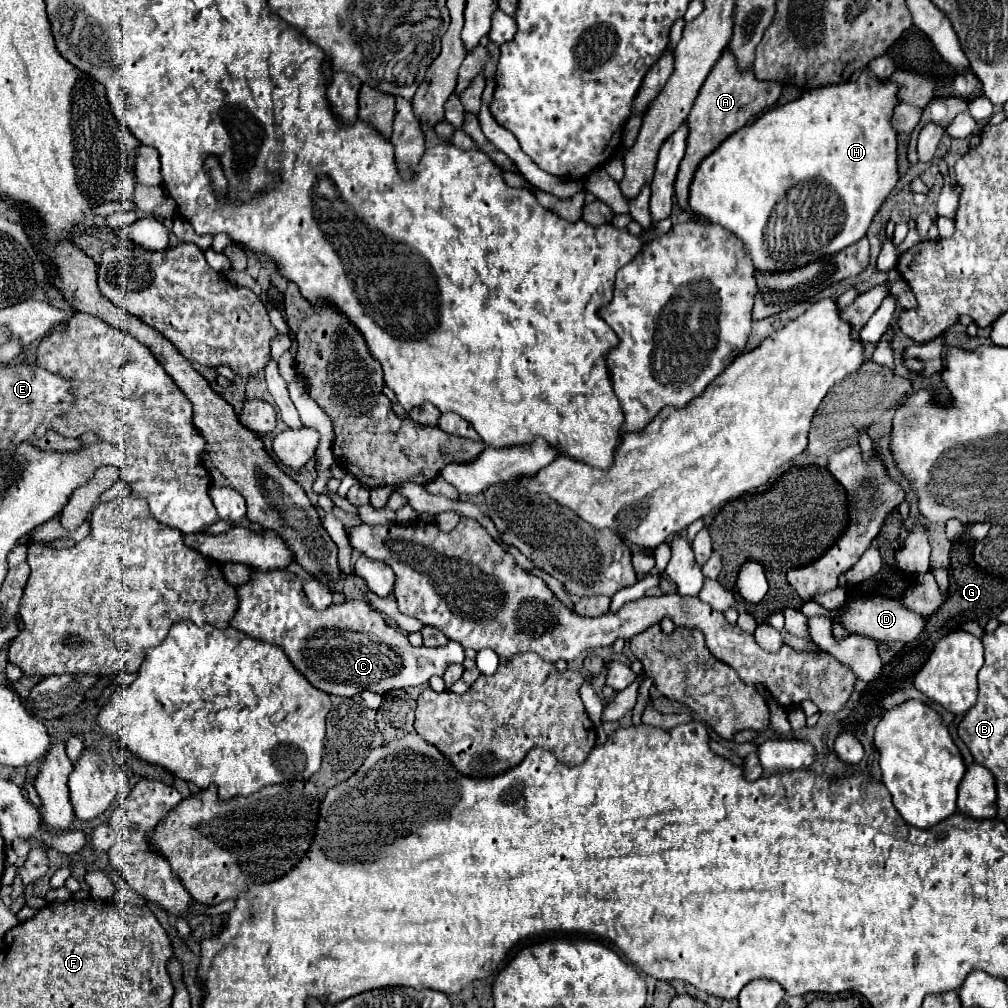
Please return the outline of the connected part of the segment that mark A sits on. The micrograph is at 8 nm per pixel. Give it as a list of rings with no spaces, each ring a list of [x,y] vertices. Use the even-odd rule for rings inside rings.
[[[726,48],[718,62],[714,64],[712,72],[704,80],[700,94],[692,106],[692,112],[688,116],[688,140],[686,140],[686,154],[680,164],[678,176],[676,176],[676,198],[678,204],[684,208],[684,200],[688,200],[688,184],[692,180],[692,172],[696,172],[696,164],[708,156],[708,152],[714,152],[732,132],[740,130],[760,114],[764,114],[764,108],[770,108],[776,104],[776,100],[782,94],[780,82],[766,82],[756,80],[752,68],[742,70],[736,62],[736,56]]]

